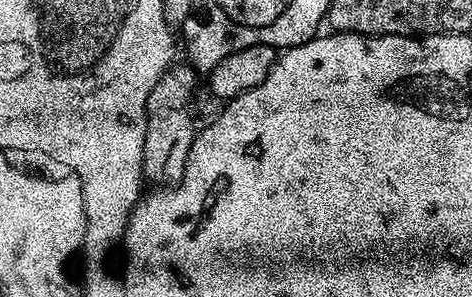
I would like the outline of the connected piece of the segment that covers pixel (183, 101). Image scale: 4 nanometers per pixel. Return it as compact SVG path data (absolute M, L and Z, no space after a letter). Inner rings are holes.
M175 64L152 88L146 105L146 131L144 132L144 156L142 176L147 183L158 188L169 188L181 180L186 171L186 161L194 143L196 125L190 115L190 97L194 94L196 71L189 64Z

